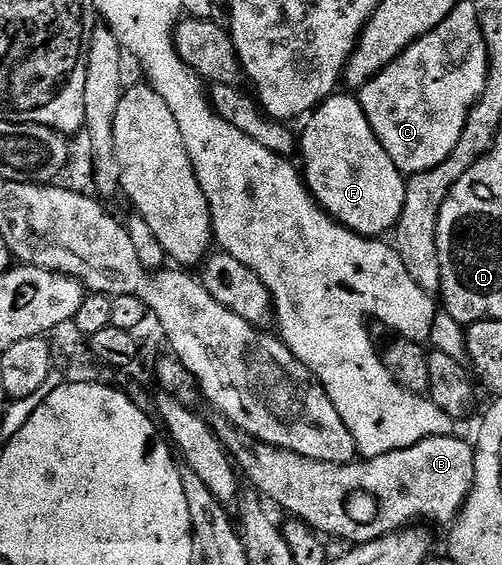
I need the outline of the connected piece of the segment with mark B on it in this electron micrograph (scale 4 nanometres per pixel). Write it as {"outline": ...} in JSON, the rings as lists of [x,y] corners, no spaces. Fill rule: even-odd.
{"outline":[[[222,417],[216,420],[213,423],[215,436],[223,443],[242,478],[246,482],[248,479],[251,482],[248,484],[258,491],[264,500],[272,499],[281,510],[291,514],[288,516],[310,525],[320,536],[332,535],[335,539],[348,539],[348,544],[351,545],[392,535],[393,532],[420,521],[450,525],[459,518],[460,511],[471,495],[471,486],[475,483],[474,446],[463,439],[455,439],[454,434],[434,435],[409,449],[397,449],[381,457],[353,463],[326,463],[257,441],[252,435],[246,435],[240,427],[234,427]]]}

